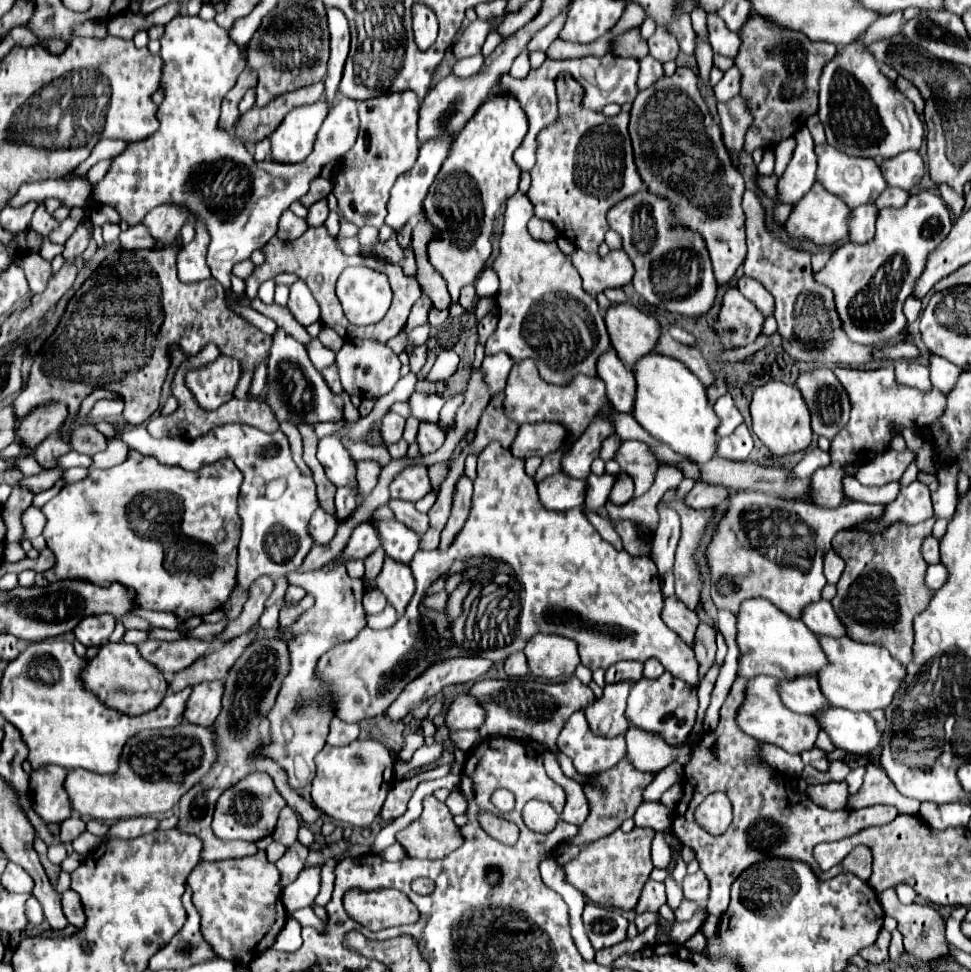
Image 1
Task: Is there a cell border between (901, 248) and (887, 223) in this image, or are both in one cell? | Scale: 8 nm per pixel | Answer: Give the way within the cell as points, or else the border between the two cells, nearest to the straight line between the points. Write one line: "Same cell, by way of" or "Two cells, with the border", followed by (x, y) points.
Same cell, by way of (900, 236)

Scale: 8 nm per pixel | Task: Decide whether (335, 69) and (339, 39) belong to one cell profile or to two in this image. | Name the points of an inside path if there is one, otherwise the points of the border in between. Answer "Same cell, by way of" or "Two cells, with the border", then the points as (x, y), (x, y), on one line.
Same cell, by way of (336, 54)

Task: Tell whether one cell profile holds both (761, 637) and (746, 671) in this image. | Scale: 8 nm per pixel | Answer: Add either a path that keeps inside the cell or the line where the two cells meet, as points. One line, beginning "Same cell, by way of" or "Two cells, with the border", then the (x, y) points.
Same cell, by way of (754, 655)

